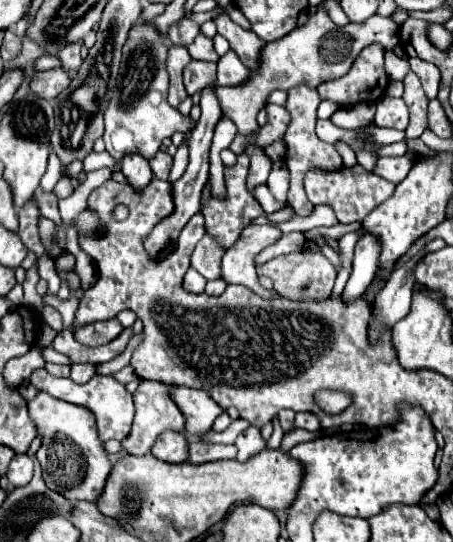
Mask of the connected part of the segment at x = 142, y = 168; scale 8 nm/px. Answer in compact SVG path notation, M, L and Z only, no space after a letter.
M127 154L121 160L121 172L127 176L129 184L133 184L135 188L141 188L141 190L153 178L151 166L149 166L149 162L141 154Z

